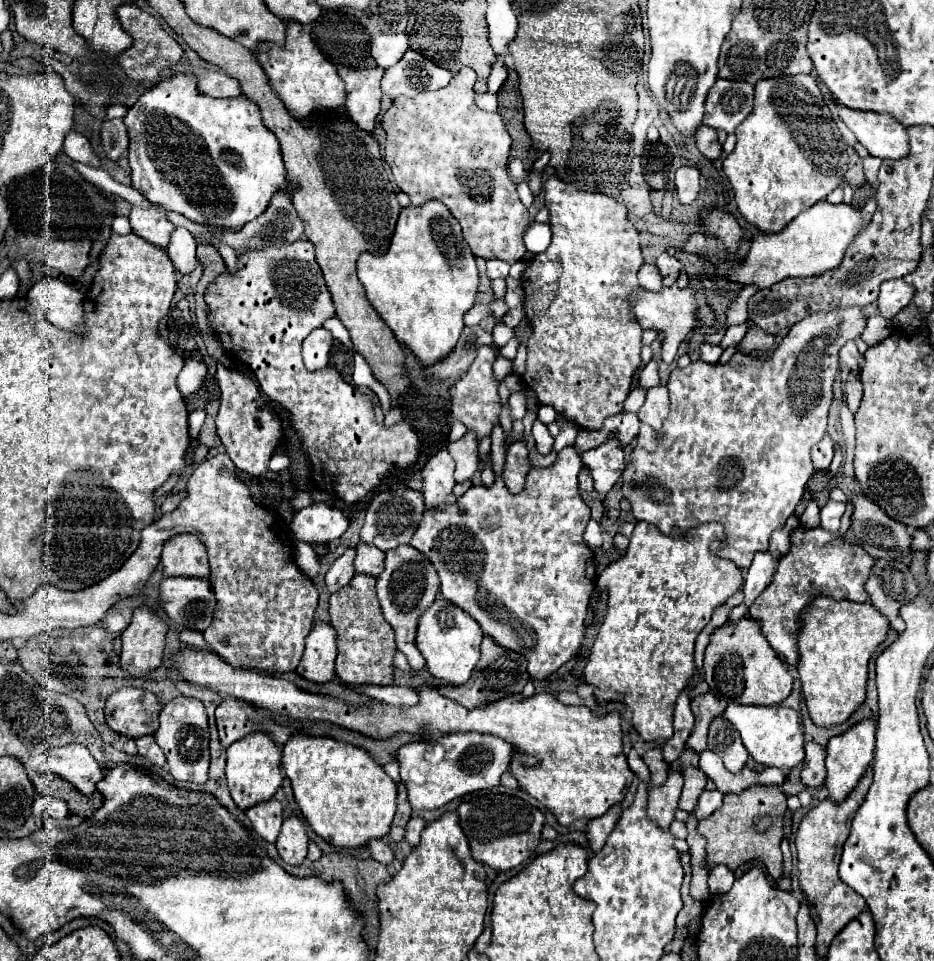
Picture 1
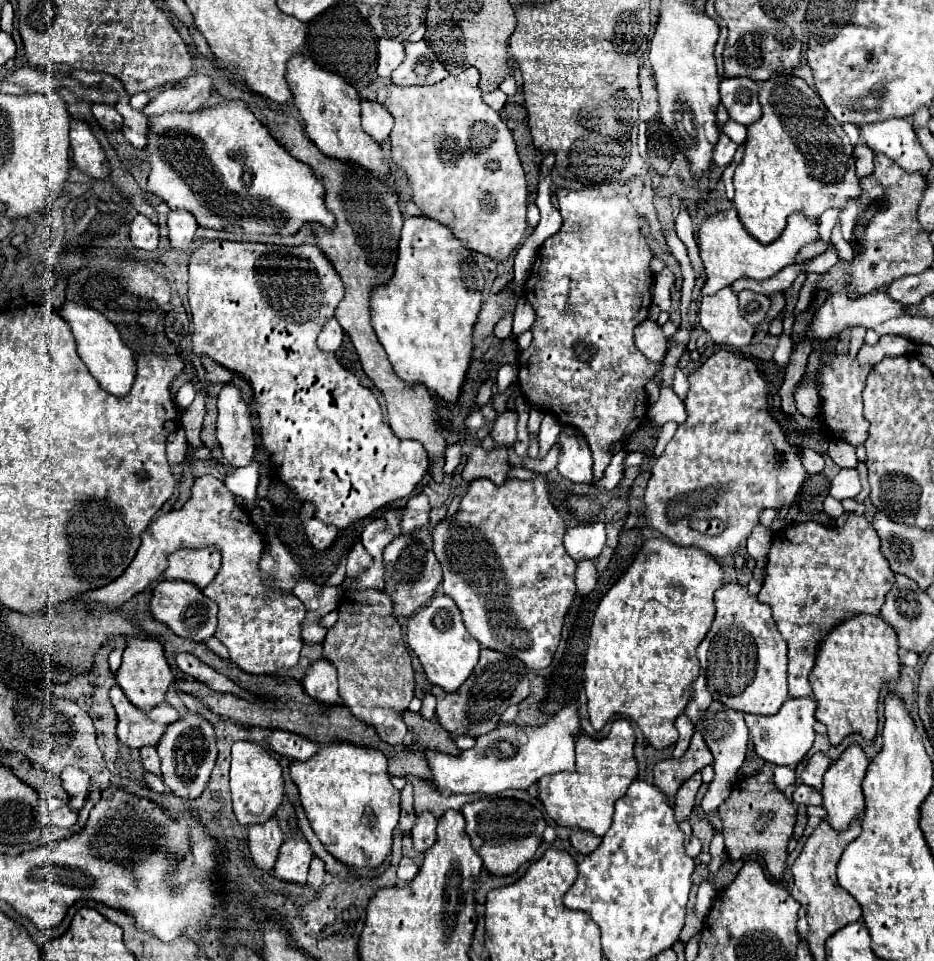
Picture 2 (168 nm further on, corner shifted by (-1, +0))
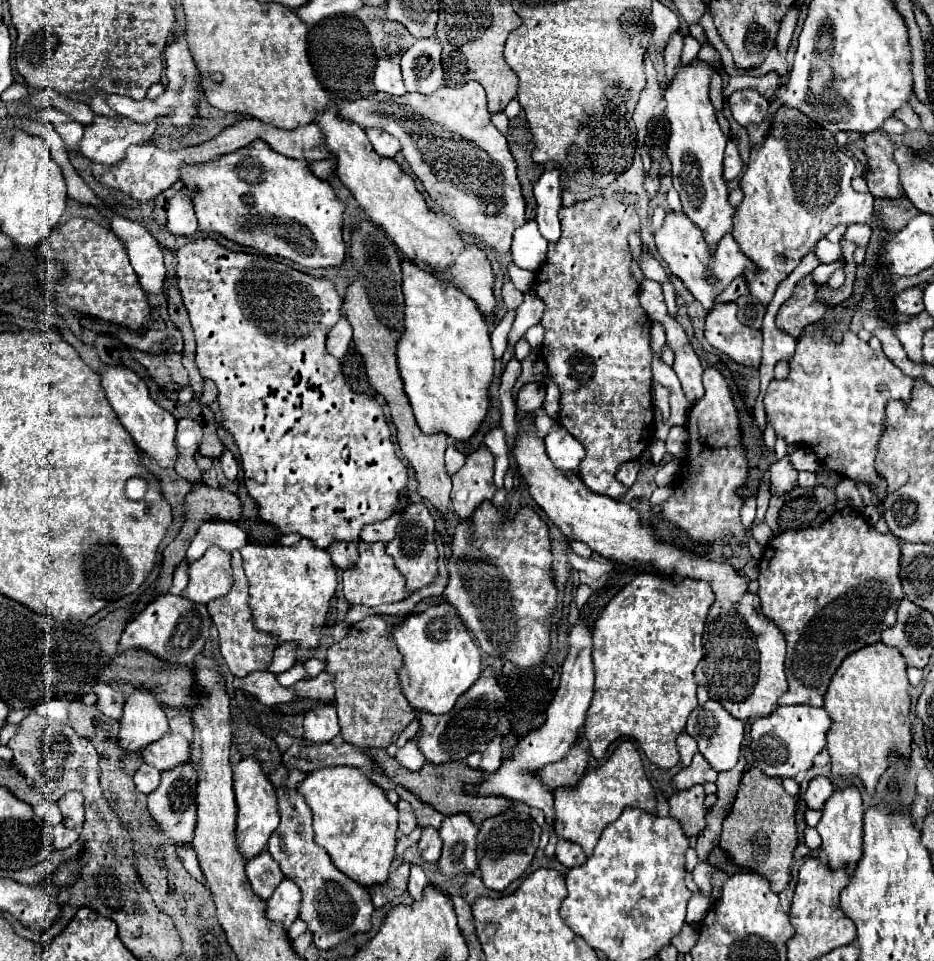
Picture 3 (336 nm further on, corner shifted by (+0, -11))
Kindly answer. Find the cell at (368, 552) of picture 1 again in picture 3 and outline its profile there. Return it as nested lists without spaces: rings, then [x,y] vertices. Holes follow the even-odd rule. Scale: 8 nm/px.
[[[332,543],[332,549],[328,549],[332,555],[332,561],[340,569],[348,569],[358,561],[358,545],[356,543]]]

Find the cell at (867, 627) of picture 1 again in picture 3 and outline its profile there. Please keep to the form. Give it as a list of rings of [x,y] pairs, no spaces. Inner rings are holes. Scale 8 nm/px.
[[[882,641],[866,645],[854,653],[850,653],[836,673],[824,693],[824,709],[832,717],[832,725],[826,733],[826,749],[832,759],[832,775],[848,777],[858,775],[866,785],[868,793],[874,793],[878,777],[888,767],[888,753],[892,745],[898,745],[898,753],[908,757],[910,753],[910,695],[906,693],[908,677],[906,677],[906,661],[896,647],[888,647]]]

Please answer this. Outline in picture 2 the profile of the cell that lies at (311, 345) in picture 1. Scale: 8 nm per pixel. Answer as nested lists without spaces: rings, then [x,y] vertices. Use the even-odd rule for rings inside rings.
[[[331,318],[331,320],[323,326],[323,330],[321,330],[319,338],[317,338],[317,344],[319,344],[319,348],[323,348],[323,350],[335,352],[335,350],[341,346],[341,342],[343,342],[343,328],[339,326],[337,318]]]

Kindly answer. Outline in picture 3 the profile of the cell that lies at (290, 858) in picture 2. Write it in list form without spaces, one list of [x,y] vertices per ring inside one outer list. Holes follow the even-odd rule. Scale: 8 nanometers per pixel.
[[[284,877],[282,883],[276,887],[274,895],[268,899],[268,919],[288,929],[292,921],[298,917],[300,901],[302,901],[300,887],[296,887],[292,879]]]

